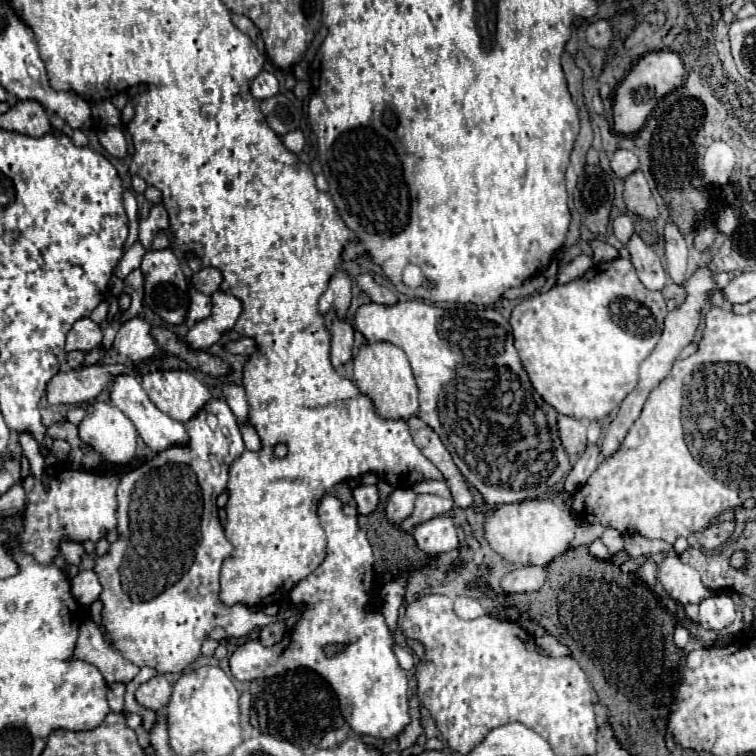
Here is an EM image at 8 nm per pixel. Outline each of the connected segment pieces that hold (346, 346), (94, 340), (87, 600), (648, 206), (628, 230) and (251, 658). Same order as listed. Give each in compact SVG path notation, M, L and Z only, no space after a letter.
M334 310L326 314L326 328L330 332L330 362L338 370L352 358L354 348L354 328L340 320Z
M80 318L80 320L74 322L72 330L68 332L66 352L72 352L72 350L90 352L100 342L102 342L102 330L100 330L100 326L96 322L92 322L90 318Z
M82 570L72 578L72 594L82 606L92 604L100 596L100 592L102 584L94 570Z
M636 170L636 174L630 174L626 178L624 202L626 202L626 208L632 214L638 214L646 220L656 220L658 218L656 200L654 200L654 196L650 192L650 186L648 186L648 182L646 182L646 178L640 170Z
M628 214L616 216L614 222L612 222L612 228L614 228L614 236L616 236L622 244L626 244L628 238L634 234L634 224L632 224L632 218L630 218Z
M324 496L320 500L318 516L324 532L328 534L326 558L308 578L300 580L290 592L290 600L302 610L300 620L274 646L264 646L260 640L250 640L238 646L236 652L230 656L230 672L236 680L250 682L256 678L270 678L294 668L310 668L318 672L326 682L330 682L338 696L342 716L356 734L366 734L378 740L392 740L410 724L408 678L406 670L400 668L392 650L394 630L388 628L384 616L372 608L372 604L376 602L373 550L366 540L366 532L358 526L356 516L346 516L336 496Z

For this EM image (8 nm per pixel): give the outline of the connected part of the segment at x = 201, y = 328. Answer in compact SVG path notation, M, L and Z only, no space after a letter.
M214 292L212 296L212 314L198 324L194 324L184 338L190 346L196 346L198 350L210 348L216 344L226 332L230 332L242 312L242 302L236 296L230 296L226 292Z

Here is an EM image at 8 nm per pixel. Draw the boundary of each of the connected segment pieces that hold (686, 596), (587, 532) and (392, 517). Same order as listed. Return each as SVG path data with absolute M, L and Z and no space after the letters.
M670 556L660 564L658 580L662 582L664 590L684 606L700 604L712 596L712 590L702 584L700 574L692 566L680 562L678 556Z
M578 526L578 530L576 530L576 538L574 538L572 546L590 544L592 540L600 538L602 532L604 532L604 526Z
M397 488L386 502L386 518L392 524L404 522L414 510L416 493L411 488Z

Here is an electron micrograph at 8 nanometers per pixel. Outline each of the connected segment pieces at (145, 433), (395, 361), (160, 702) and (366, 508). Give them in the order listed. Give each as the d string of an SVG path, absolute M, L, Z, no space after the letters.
M116 374L112 378L112 382L108 384L108 392L110 392L112 406L120 408L134 422L138 434L154 452L164 450L164 446L172 446L172 442L188 442L188 434L184 430L184 424L178 420L172 420L168 414L164 414L162 410L158 410L150 402L150 398L146 396L144 388L140 386L140 382L136 380L134 374Z
M388 342L364 344L354 358L354 382L358 390L374 402L374 410L386 420L410 420L418 414L418 386L414 382L406 354Z
M162 674L140 684L136 690L138 704L148 710L154 710L154 712L162 710L170 702L170 696L172 696L172 684Z
M360 484L352 490L352 494L354 494L354 500L358 504L360 514L374 512L374 508L378 504L378 490L374 484Z

